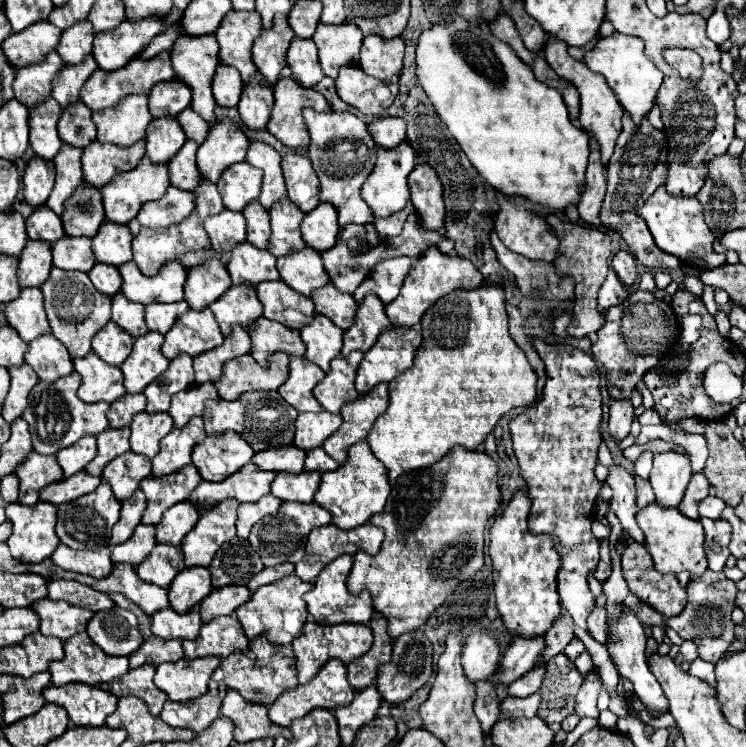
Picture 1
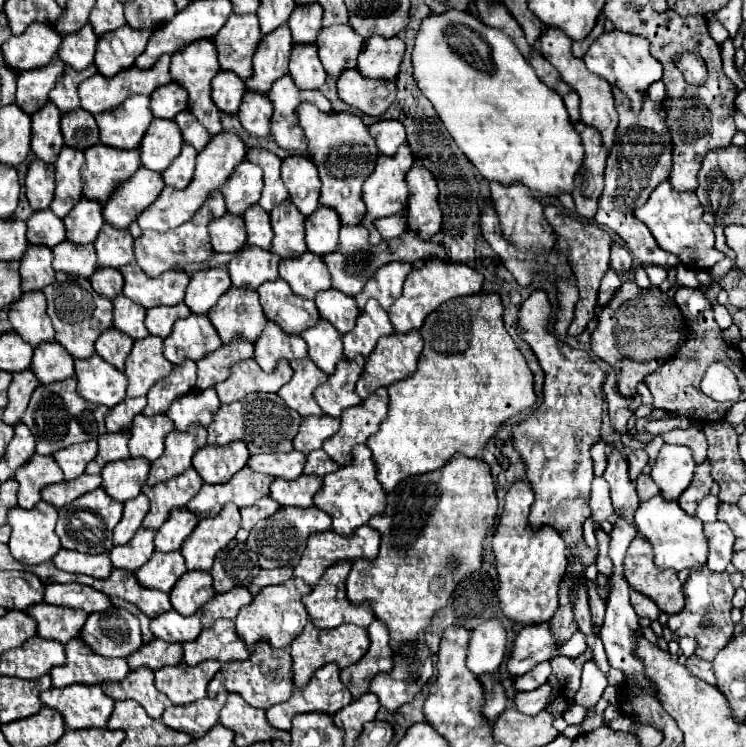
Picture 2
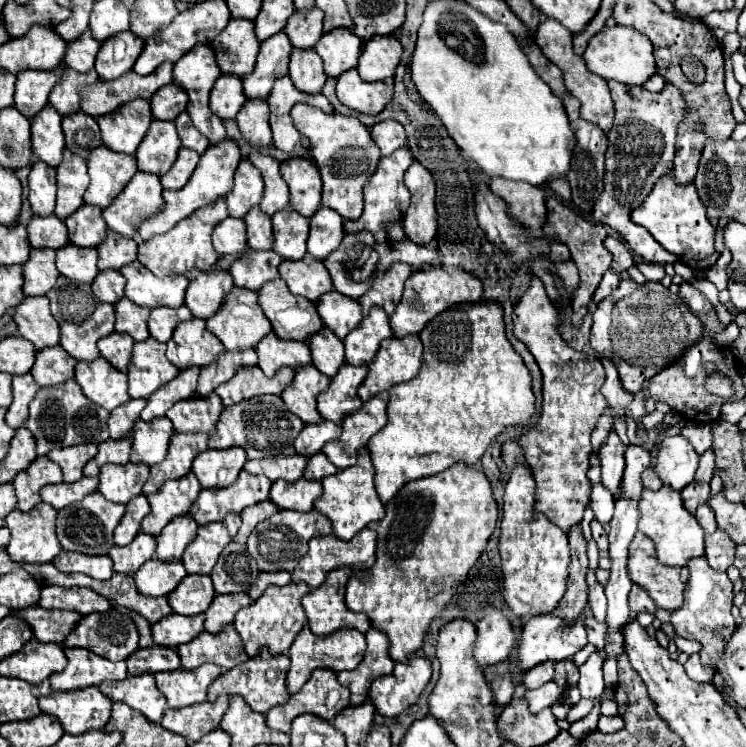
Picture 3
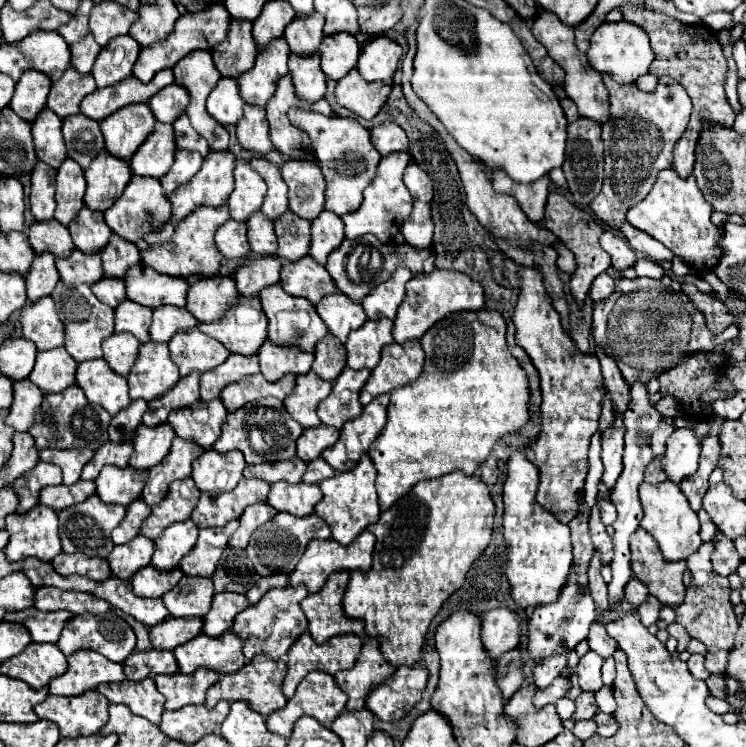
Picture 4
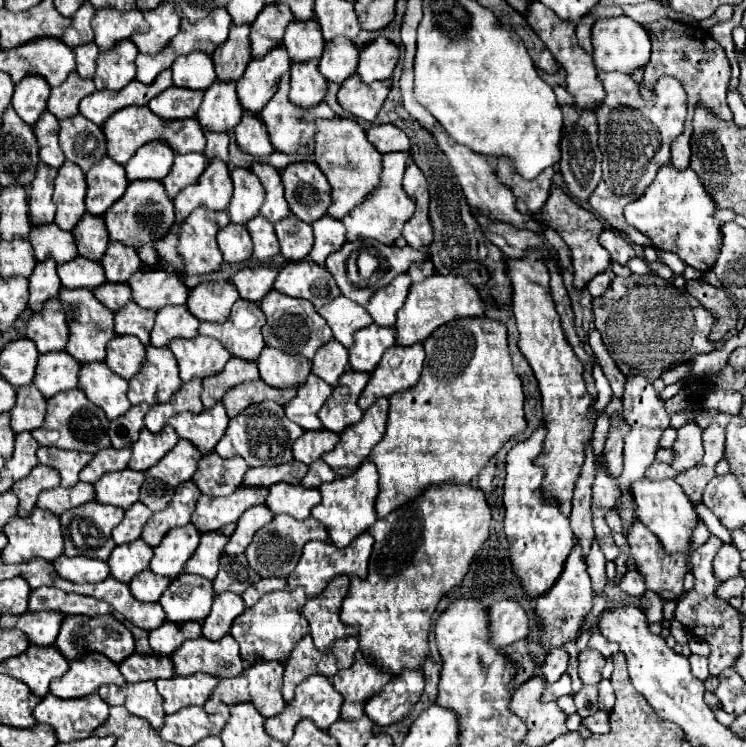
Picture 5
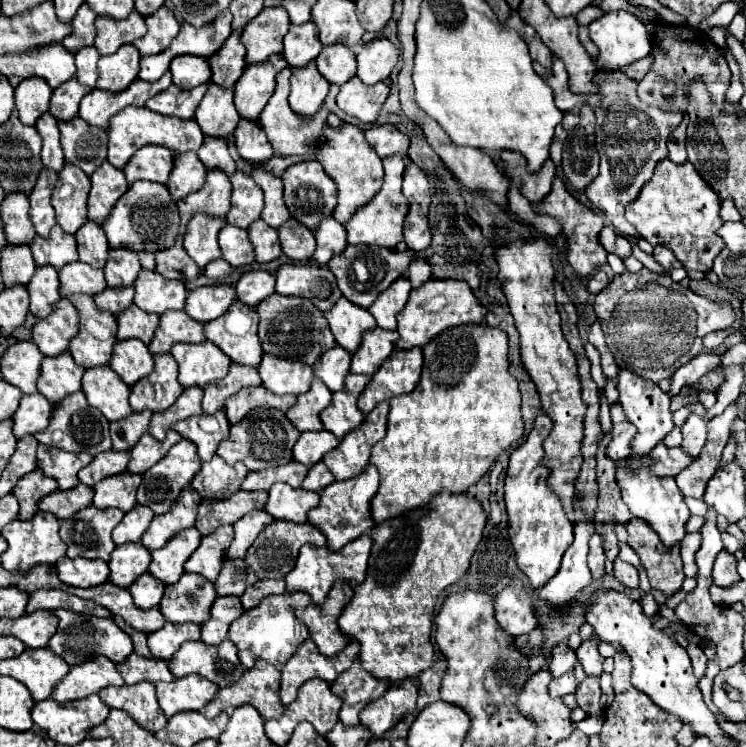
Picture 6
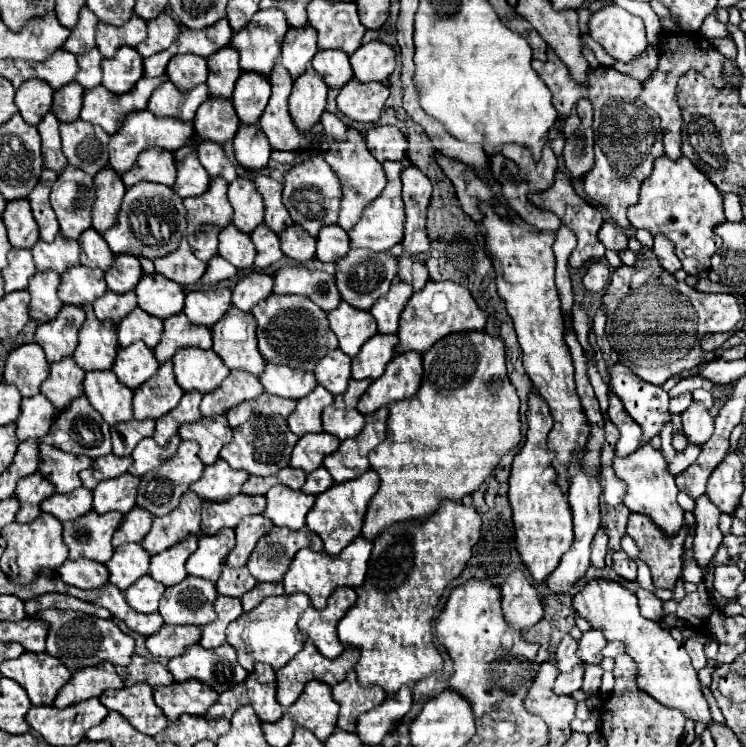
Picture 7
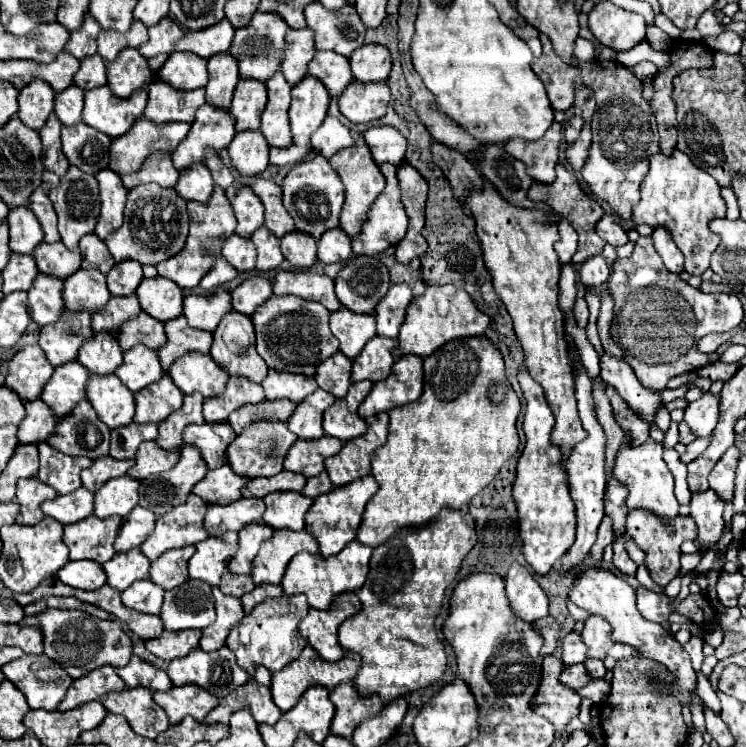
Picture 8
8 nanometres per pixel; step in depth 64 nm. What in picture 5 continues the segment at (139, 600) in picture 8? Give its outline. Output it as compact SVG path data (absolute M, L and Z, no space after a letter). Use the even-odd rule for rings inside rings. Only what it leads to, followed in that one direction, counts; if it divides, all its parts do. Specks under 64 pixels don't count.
M144 570L140 572L140 576L132 578L130 590L140 602L158 602L158 598L170 586L170 582L172 580L164 580L164 576L156 576L152 570Z

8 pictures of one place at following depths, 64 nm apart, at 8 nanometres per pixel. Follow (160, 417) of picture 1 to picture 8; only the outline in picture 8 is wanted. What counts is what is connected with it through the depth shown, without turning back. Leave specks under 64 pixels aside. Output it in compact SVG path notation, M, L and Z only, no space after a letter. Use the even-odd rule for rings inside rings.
M144 442L136 452L136 464L128 470L128 476L144 480L150 474L160 474L164 470L170 470L176 462L178 462L178 452L162 450L156 442Z

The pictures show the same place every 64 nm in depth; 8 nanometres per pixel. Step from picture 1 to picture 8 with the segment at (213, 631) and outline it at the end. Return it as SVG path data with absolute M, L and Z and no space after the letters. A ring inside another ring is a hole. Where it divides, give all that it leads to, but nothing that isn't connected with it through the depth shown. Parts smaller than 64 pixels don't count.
M222 646L216 652L204 652L202 648L194 648L188 656L172 660L166 672L172 678L174 686L194 682L218 698L228 696L234 688L250 678L236 664L234 652L228 646Z

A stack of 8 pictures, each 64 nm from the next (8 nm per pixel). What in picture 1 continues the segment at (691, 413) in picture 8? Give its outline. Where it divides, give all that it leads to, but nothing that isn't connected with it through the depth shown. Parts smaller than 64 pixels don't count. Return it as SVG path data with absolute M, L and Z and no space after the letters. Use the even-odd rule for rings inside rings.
M676 452L656 454L654 468L650 472L656 504L662 508L676 508L686 492L690 476L690 460L686 456Z

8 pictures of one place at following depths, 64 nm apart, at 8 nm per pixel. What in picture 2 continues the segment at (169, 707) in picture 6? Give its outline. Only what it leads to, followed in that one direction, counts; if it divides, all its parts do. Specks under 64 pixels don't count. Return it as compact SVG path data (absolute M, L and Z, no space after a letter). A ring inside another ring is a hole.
M206 660L188 668L188 664L176 664L156 670L156 688L164 692L172 704L190 704L206 698L206 688L212 676L220 670L218 660Z

